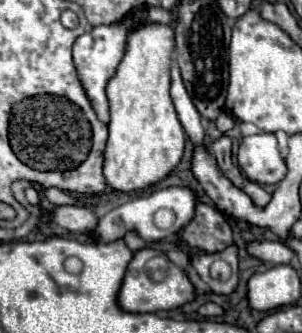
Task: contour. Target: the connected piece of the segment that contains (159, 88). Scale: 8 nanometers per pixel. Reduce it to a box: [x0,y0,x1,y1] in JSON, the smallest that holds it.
[104,23,186,191]

